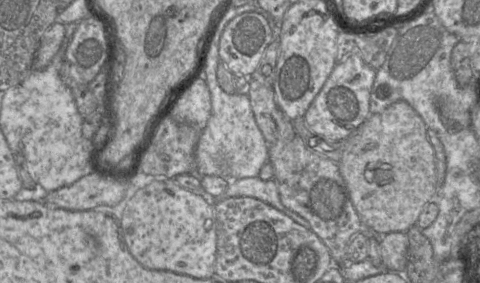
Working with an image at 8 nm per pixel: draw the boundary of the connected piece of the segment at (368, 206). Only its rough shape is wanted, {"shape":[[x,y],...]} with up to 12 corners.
{"shape":[[405,101],[338,162],[364,226],[406,232],[437,194],[428,128]]}

